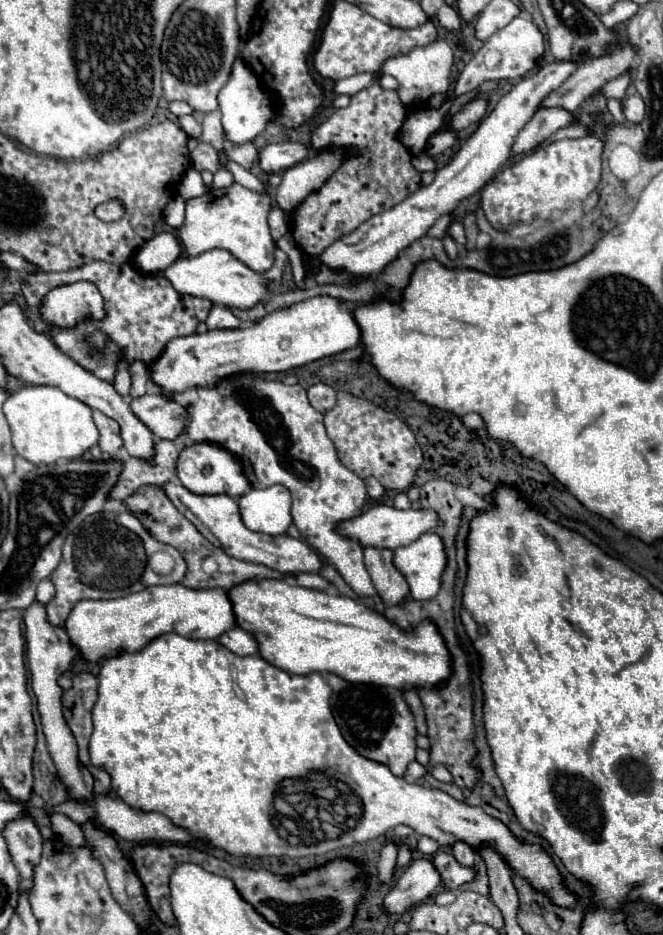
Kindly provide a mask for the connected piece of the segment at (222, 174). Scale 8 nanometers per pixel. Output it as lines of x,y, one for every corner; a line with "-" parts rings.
221,167
217,173
215,173
215,177
213,177
213,185
215,187
229,187
233,183
233,175
231,175
231,171
227,171
225,167

